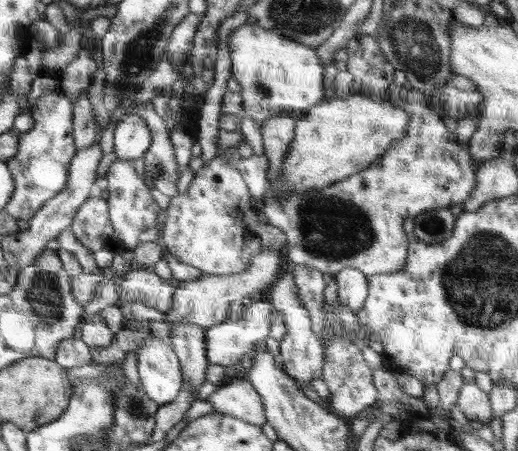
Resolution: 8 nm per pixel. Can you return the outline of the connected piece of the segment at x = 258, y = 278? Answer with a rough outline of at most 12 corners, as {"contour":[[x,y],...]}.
{"contour":[[263,248],[230,276],[202,275],[175,288],[166,323],[208,329],[228,307],[265,295],[286,265],[285,250]]}

